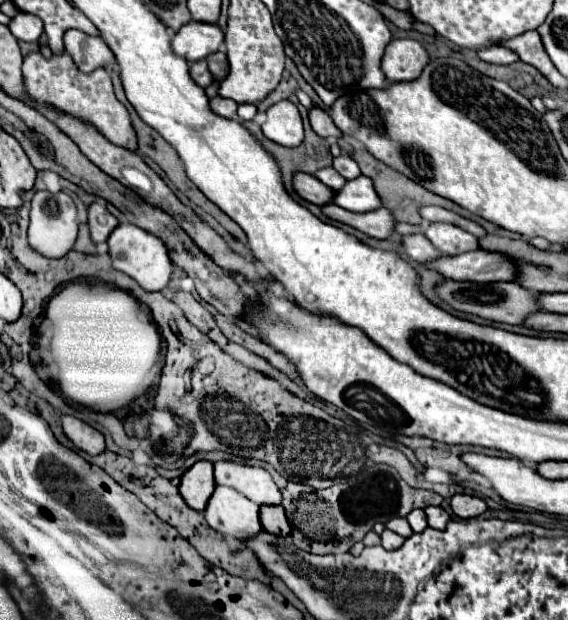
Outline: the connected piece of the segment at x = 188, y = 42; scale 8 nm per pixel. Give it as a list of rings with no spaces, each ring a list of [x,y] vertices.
[[[190,21],[172,39],[172,49],[186,61],[200,61],[220,49],[224,43],[224,33],[218,25],[208,25],[202,21]]]

